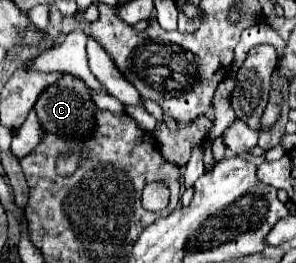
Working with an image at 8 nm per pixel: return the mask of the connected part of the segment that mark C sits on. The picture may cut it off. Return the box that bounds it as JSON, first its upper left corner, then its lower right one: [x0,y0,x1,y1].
[33,73,97,139]

